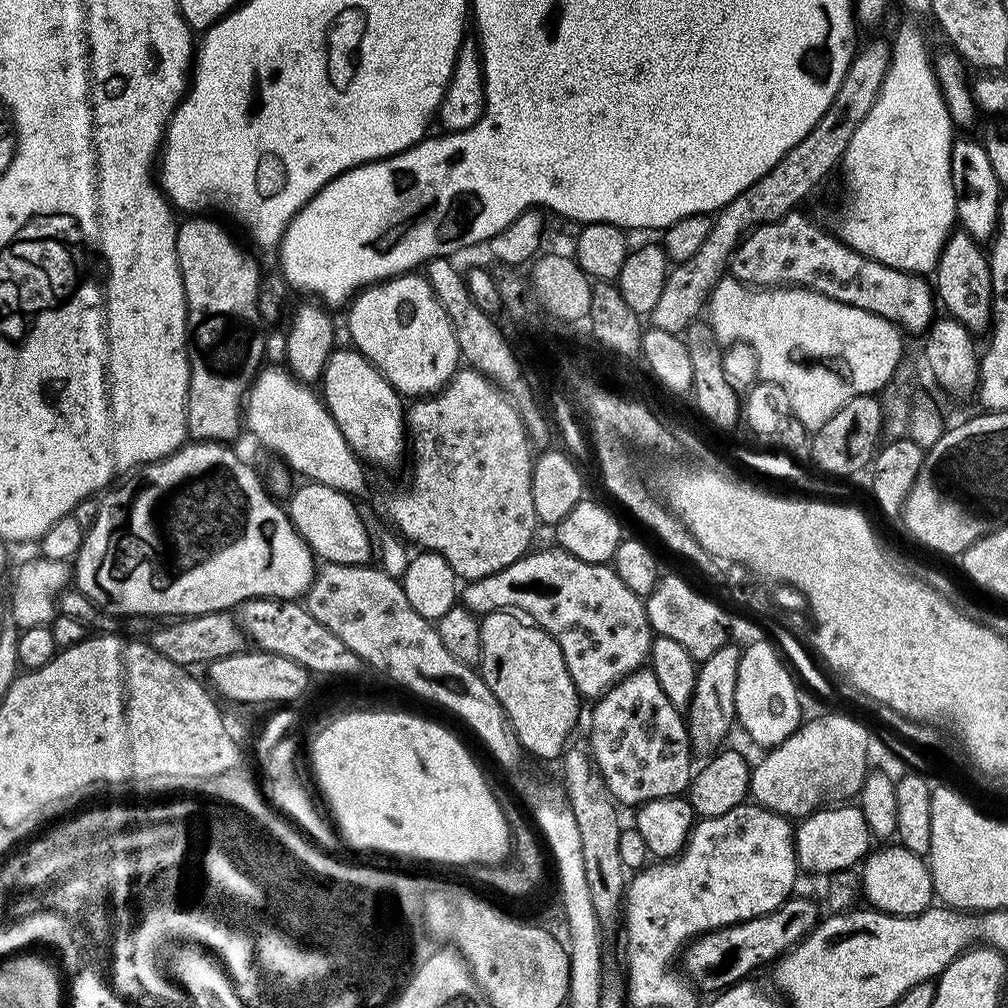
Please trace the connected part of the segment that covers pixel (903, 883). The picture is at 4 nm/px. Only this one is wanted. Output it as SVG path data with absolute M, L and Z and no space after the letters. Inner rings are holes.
M880 846L875 849L863 861L862 864L862 892L869 900L871 907L878 912L889 912L892 916L917 916L919 912L925 912L933 903L932 875L928 873L928 865L921 857L916 856L903 846Z

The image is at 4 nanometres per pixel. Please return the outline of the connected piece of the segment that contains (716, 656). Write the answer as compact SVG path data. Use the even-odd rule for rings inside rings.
M730 642L722 650L710 654L710 658L699 661L696 669L696 681L692 691L692 701L686 709L688 736L692 740L693 753L712 754L721 747L736 720L736 683L738 682L738 662L741 645Z

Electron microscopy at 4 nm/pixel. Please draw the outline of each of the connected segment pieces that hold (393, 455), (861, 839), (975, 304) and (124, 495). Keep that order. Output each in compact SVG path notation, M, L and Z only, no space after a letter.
M337 347L324 367L322 399L361 461L392 468L406 456L406 404L391 382L355 348Z
M858 806L821 807L795 825L794 835L797 865L821 878L827 878L843 868L855 869L869 855L874 844L872 831L866 826L866 818Z
M953 230L948 233L948 240L944 244L944 249L940 251L940 256L936 259L934 269L934 292L939 303L944 303L943 310L949 317L957 320L962 326L968 328L972 334L987 333L992 326L992 275L988 258L981 241L974 239L969 232L963 230Z
M218 440L185 442L169 456L163 456L160 460L151 460L148 464L141 464L139 468L132 469L119 482L113 483L98 501L97 517L85 531L84 541L74 561L74 588L84 594L92 604L110 615L121 618L128 618L128 616L183 618L201 616L207 612L226 612L258 596L271 600L296 600L307 593L316 576L318 564L314 559L314 553L298 534L287 511L281 505L280 508L276 505L279 503L268 491L265 481L261 477L259 480L255 470L246 461L239 460L235 450L227 443Z

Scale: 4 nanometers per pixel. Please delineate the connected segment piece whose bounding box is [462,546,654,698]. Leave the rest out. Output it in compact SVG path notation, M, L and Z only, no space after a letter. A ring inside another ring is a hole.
M559 546L551 547L545 552L529 551L522 559L515 560L510 566L486 578L467 581L463 585L462 603L477 614L515 610L537 628L549 632L554 642L558 642L562 658L566 658L570 678L581 697L599 698L622 682L622 678L641 671L652 655L654 633L646 618L644 600L636 596L634 590L630 590L630 586L626 586L626 582L622 582L622 578L618 578L618 574L608 564L587 564Z

